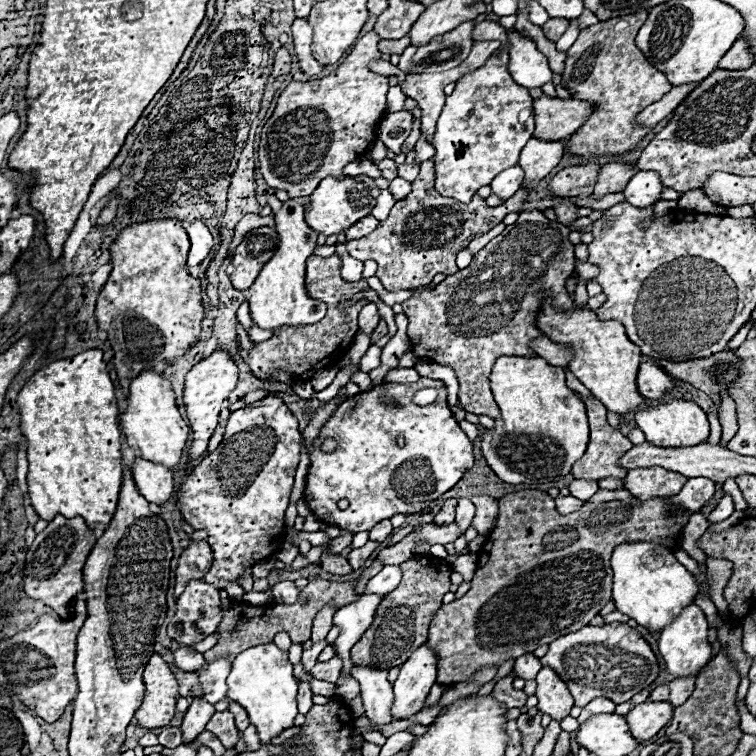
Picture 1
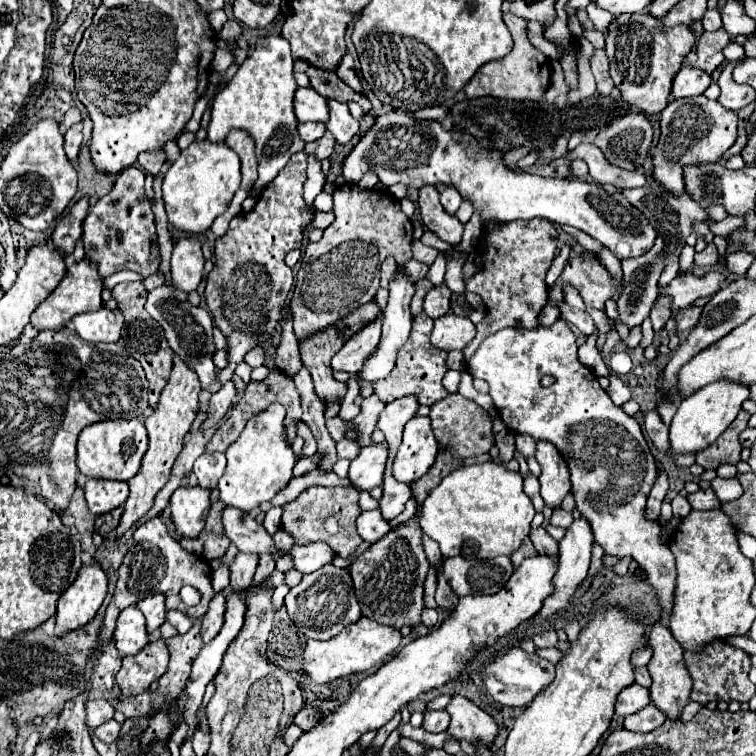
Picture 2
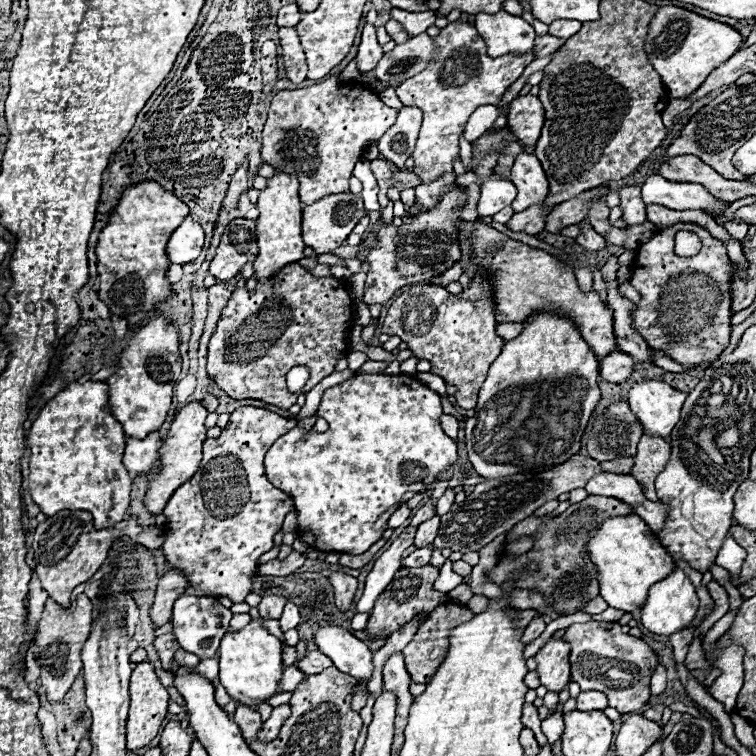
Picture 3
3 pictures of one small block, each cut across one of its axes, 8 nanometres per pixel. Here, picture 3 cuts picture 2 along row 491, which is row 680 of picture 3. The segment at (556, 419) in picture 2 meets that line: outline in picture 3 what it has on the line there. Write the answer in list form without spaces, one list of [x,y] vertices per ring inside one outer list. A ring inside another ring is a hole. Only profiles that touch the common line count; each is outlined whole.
[[[596,620],[586,624],[572,624],[570,628],[566,628],[562,638],[570,642],[572,682],[578,682],[582,690],[604,692],[608,696],[610,706],[622,714],[640,710],[650,700],[648,686],[652,672],[660,664],[660,656],[642,638],[624,634],[618,622],[596,622]]]

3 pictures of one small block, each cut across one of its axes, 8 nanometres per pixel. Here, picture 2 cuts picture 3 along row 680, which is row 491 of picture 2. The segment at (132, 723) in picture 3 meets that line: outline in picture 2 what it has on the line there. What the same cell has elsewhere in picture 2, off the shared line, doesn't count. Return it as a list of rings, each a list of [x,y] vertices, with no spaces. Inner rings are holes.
[[[174,360],[174,368],[172,368],[172,376],[168,380],[168,386],[164,388],[158,408],[154,410],[154,414],[150,418],[146,418],[144,426],[148,430],[148,438],[150,438],[150,446],[148,452],[144,454],[142,460],[142,468],[140,472],[128,482],[130,486],[130,496],[124,502],[124,512],[120,518],[120,524],[116,528],[116,540],[122,538],[122,534],[132,528],[140,518],[144,518],[148,514],[148,510],[154,504],[154,496],[166,486],[166,482],[170,480],[170,470],[172,464],[176,462],[182,446],[184,446],[184,436],[188,434],[188,430],[192,428],[192,422],[198,414],[198,394],[200,394],[200,380],[196,380],[196,372],[192,372],[190,368],[184,368],[184,364],[180,364],[180,360]]]

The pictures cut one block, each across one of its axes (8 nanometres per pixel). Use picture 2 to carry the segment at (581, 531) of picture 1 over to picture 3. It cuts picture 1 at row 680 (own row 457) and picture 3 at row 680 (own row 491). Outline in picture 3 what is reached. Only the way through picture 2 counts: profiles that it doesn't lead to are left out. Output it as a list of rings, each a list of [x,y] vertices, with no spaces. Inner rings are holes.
[[[440,604],[434,612],[430,612],[428,620],[420,626],[414,640],[402,650],[402,654],[406,656],[406,670],[412,678],[412,682],[428,684],[434,678],[438,666],[444,662],[444,658],[448,654],[448,646],[450,646],[448,636],[450,636],[450,632],[456,626],[460,626],[460,624],[472,620],[472,618],[474,618],[474,612],[468,606],[458,606],[458,604]]]

